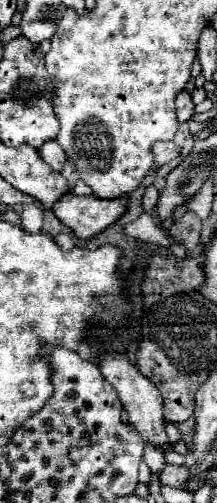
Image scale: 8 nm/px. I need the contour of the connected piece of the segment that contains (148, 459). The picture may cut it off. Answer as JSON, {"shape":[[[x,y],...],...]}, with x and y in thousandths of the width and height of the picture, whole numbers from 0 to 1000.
{"shape":[[[668,885],[668,905],[659,905],[677,928],[687,928],[687,940],[733,948],[733,936],[751,936],[760,928],[760,909],[733,893],[714,893],[705,885]]]}

